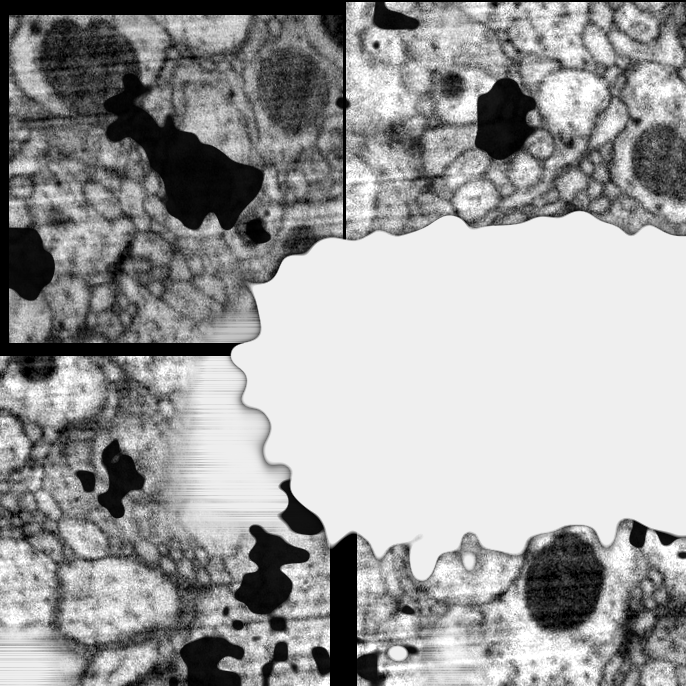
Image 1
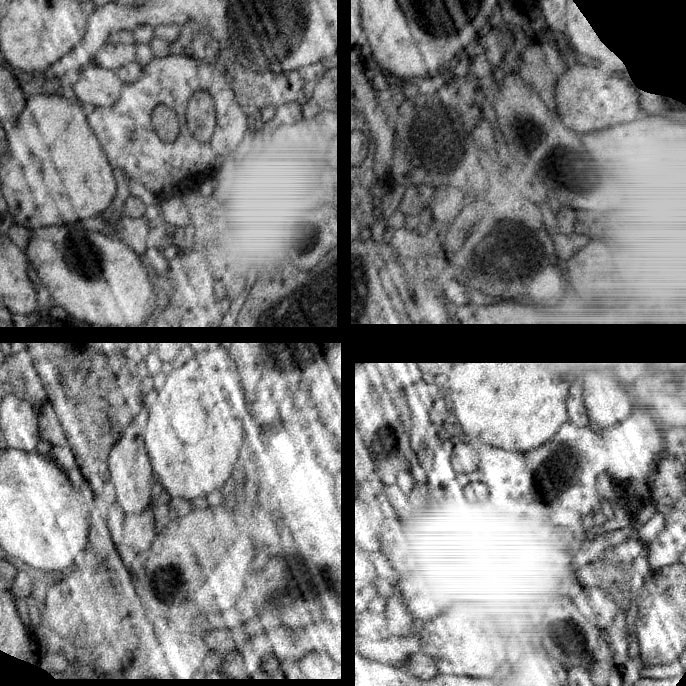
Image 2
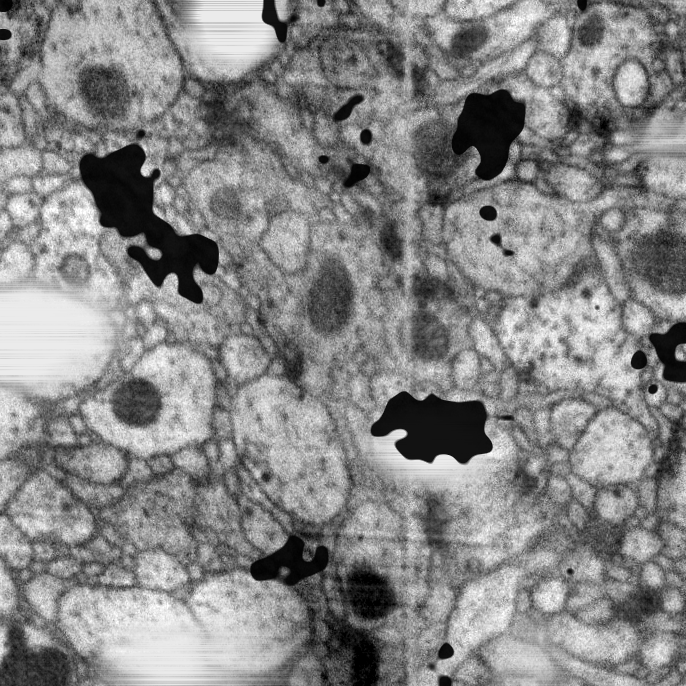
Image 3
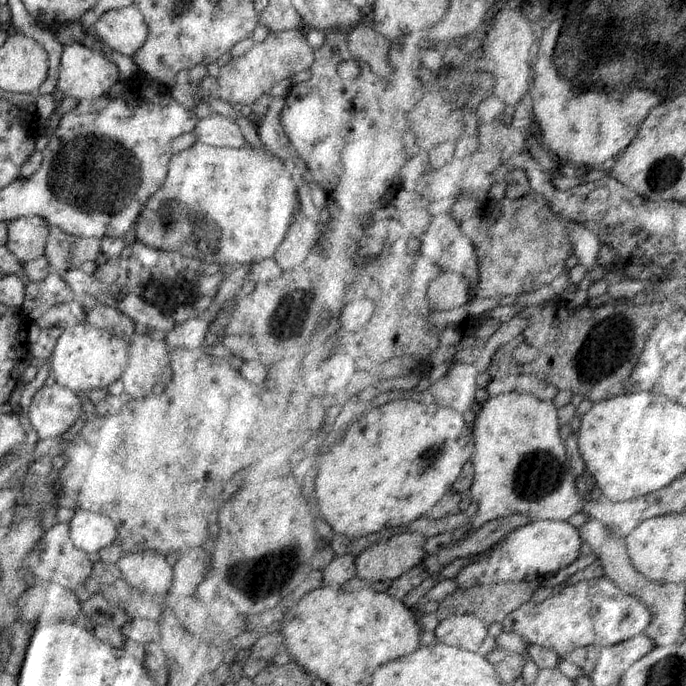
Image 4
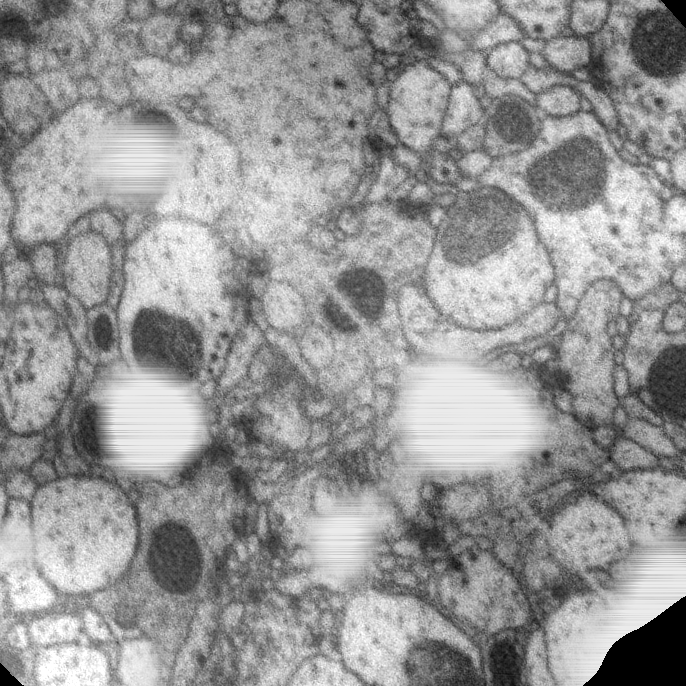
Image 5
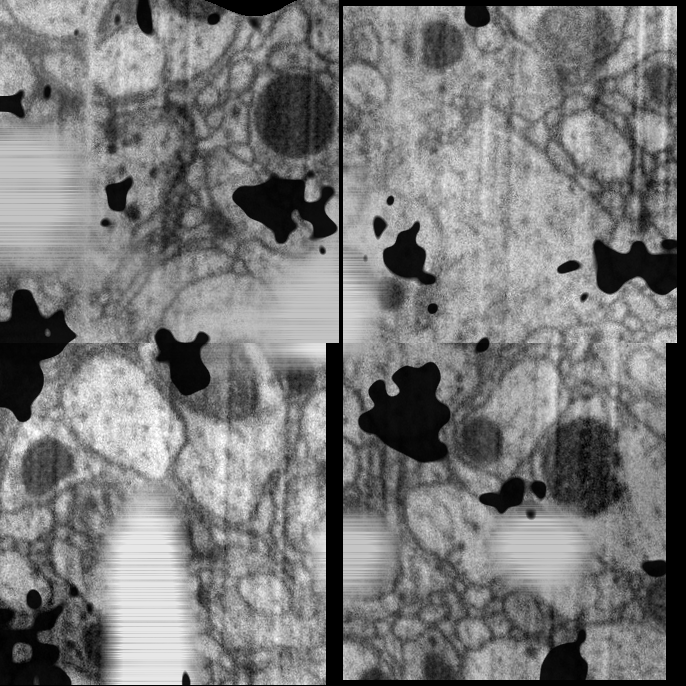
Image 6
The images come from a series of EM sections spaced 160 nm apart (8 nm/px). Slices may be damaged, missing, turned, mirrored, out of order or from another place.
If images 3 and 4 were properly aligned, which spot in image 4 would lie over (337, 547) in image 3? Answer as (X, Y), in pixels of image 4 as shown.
(304, 546)

